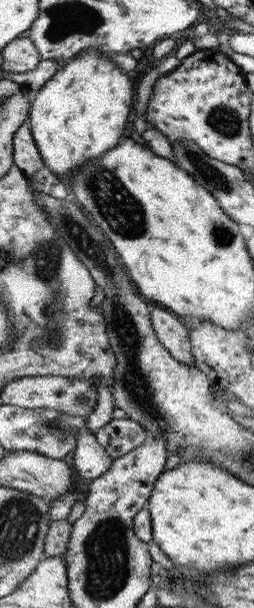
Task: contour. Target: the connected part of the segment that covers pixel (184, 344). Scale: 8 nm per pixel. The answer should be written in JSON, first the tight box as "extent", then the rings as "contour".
{"extent":[152,304,192,365],"contour":[[[154,304],[152,312],[153,326],[162,346],[178,362],[192,365],[191,340],[189,328],[178,321],[176,314],[166,307]]]}

